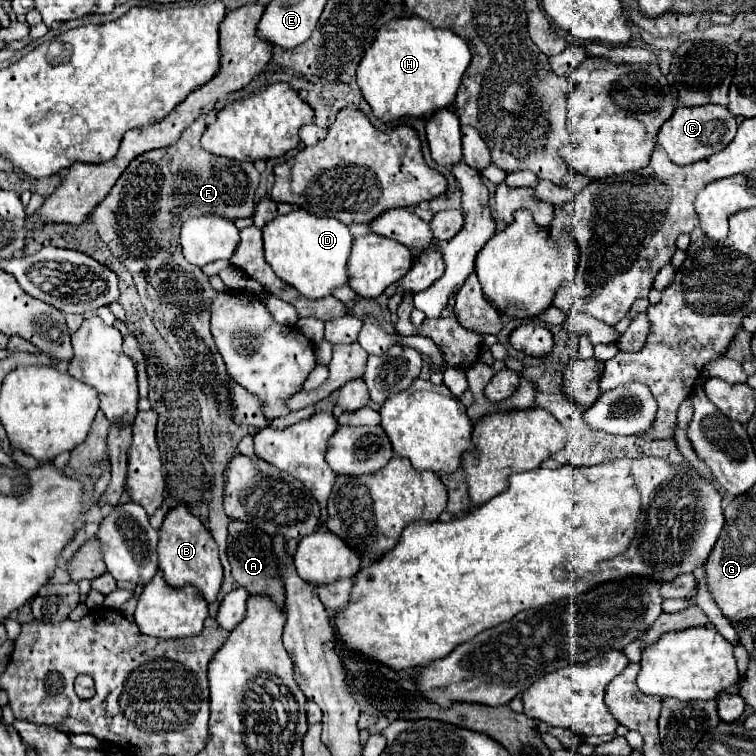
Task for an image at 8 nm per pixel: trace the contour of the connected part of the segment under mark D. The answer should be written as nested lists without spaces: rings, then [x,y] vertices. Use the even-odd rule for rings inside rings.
[[[297,208],[285,216],[277,216],[263,228],[267,264],[283,282],[291,284],[311,300],[329,296],[333,288],[347,284],[347,260],[351,254],[351,244],[353,236],[343,222],[335,218],[313,216],[311,212],[307,214],[303,208]]]

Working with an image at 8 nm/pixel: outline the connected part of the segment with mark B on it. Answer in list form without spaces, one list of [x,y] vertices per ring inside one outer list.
[[[173,508],[165,514],[163,526],[159,530],[159,568],[165,574],[165,580],[173,588],[181,588],[185,584],[201,590],[207,602],[215,602],[219,588],[223,584],[223,568],[219,562],[219,552],[209,530],[197,520],[187,508]]]

